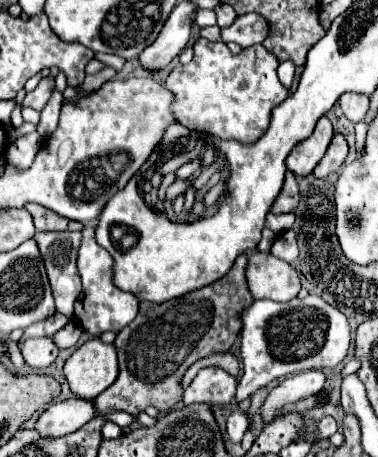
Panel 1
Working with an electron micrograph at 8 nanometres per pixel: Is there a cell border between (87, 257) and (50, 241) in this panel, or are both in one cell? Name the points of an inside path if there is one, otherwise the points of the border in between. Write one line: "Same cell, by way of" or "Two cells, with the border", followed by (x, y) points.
Two cells, with the border (74, 316), (76, 304), (78, 304), (79, 295), (81, 295), (82, 289), (81, 278), (76, 264), (78, 250), (82, 241), (81, 231)

